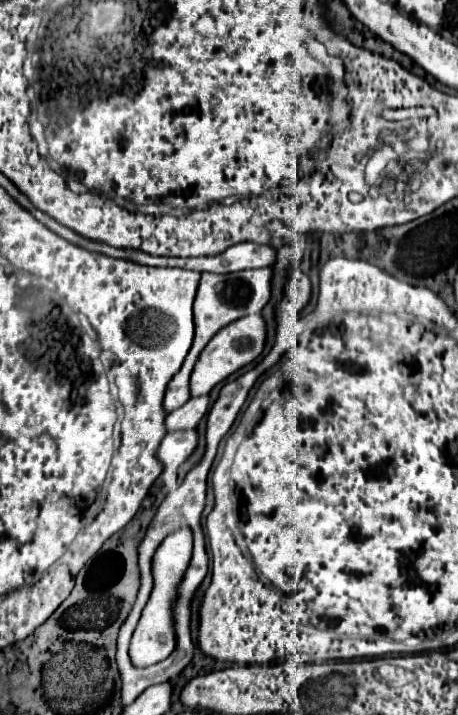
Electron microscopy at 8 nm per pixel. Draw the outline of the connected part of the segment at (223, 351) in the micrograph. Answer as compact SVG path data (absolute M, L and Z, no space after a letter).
M262 315L242 317L240 321L234 321L232 325L220 329L220 333L216 333L216 337L212 337L212 341L204 347L196 363L196 369L190 377L192 397L210 393L218 383L228 379L232 373L236 373L244 365L252 363L264 351L264 343L266 343L266 321Z

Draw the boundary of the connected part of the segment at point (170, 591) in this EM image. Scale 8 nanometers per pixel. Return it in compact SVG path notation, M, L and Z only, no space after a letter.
M180 529L180 533L168 535L160 549L154 555L154 589L148 599L148 605L142 611L138 627L130 643L130 659L136 667L148 667L158 661L164 661L176 649L176 629L174 629L174 603L178 599L178 585L184 579L184 573L192 557L192 531Z

